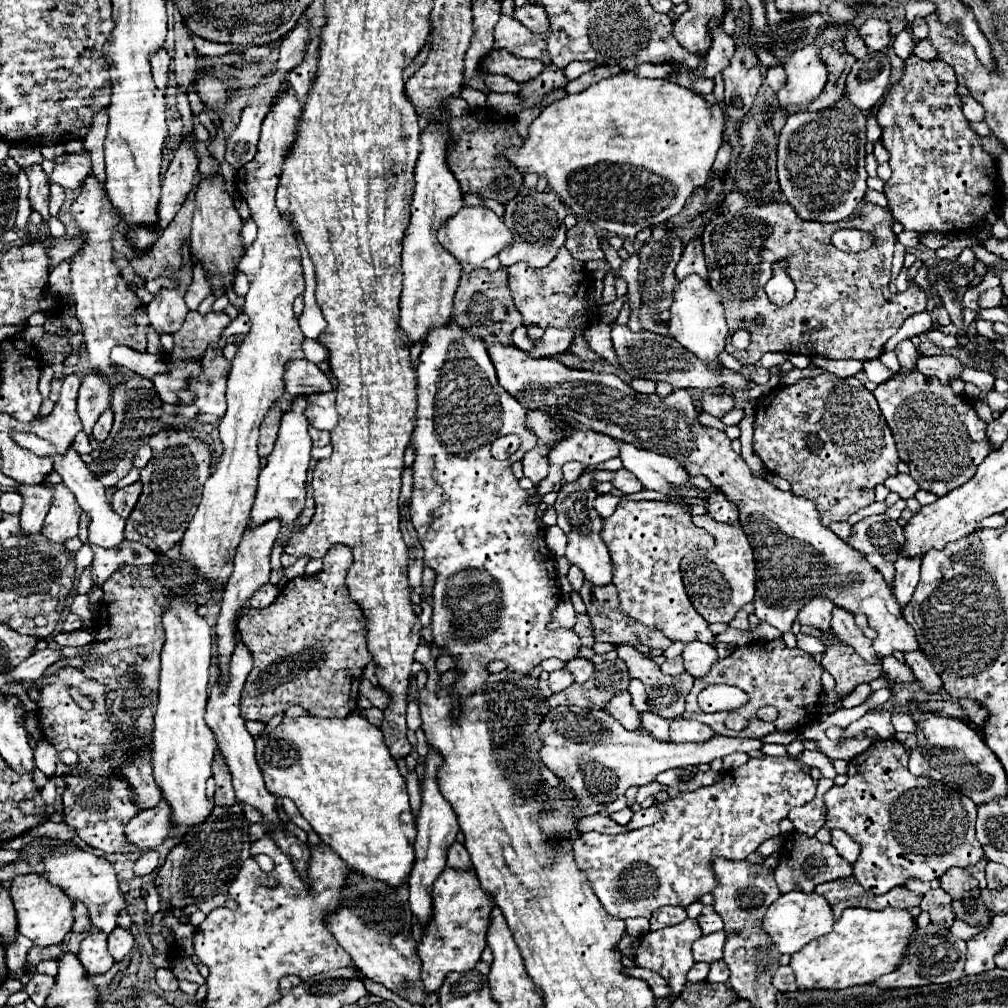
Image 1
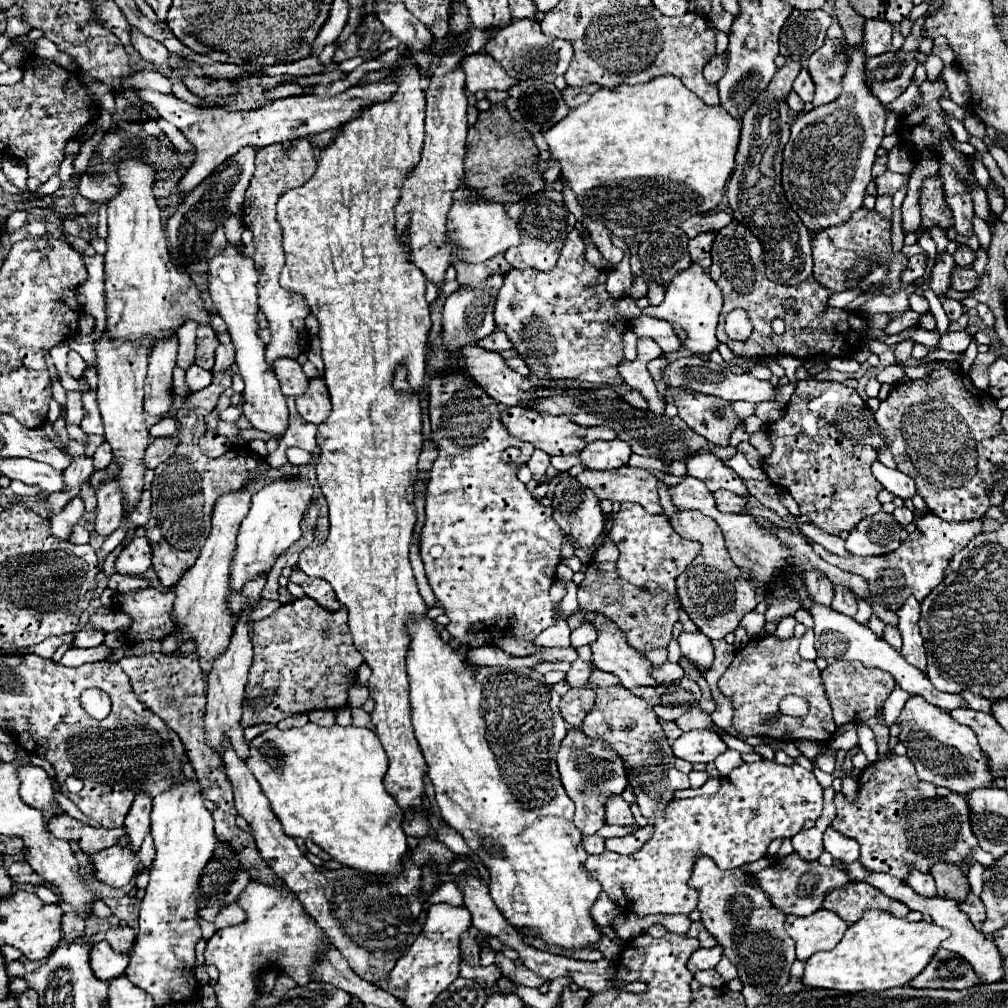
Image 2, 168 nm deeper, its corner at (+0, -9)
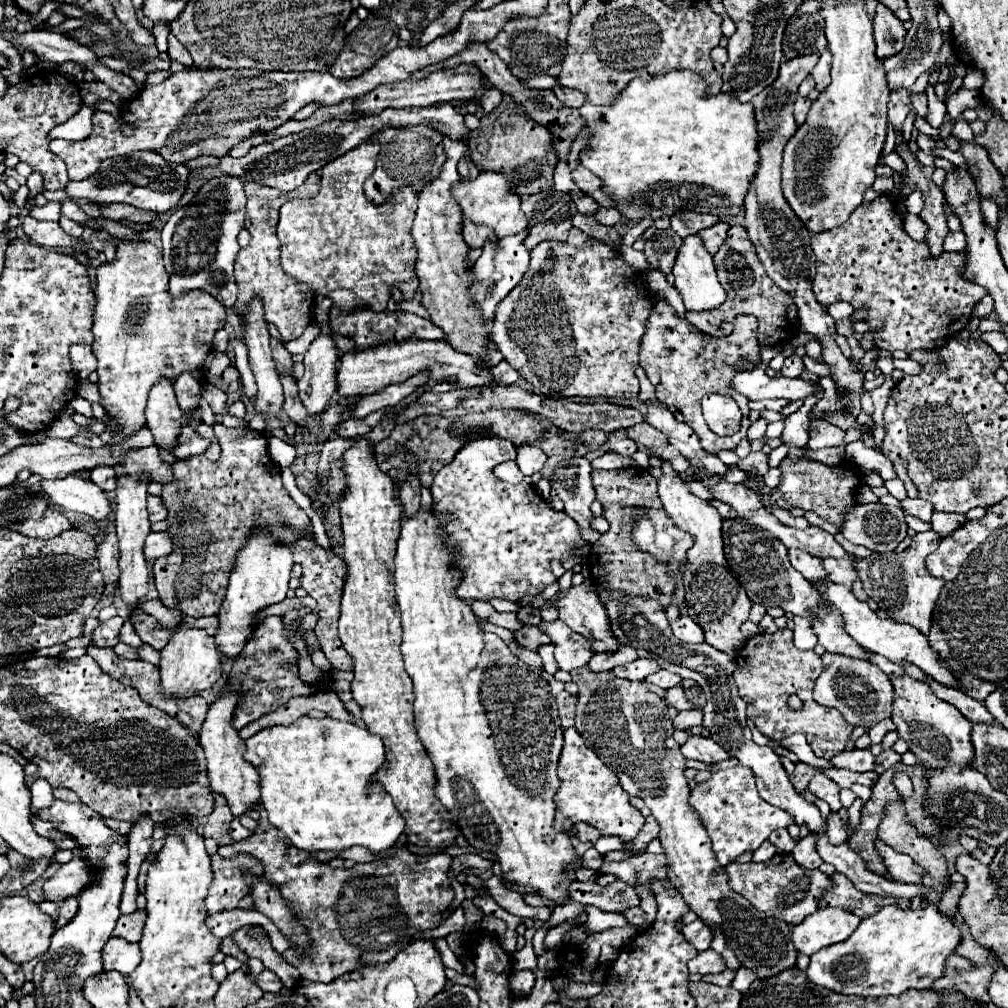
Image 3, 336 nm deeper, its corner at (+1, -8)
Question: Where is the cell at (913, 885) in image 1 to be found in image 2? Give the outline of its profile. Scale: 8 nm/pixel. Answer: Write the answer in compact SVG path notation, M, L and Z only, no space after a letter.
M912 869L906 877L906 883L920 895L926 895L926 897L934 897L936 895L936 885L934 885L934 879L930 873L924 873L924 871L918 871L918 869Z

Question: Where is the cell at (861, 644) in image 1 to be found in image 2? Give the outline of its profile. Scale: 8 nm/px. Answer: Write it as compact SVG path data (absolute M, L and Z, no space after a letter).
M834 589L832 607L838 613L844 613L848 617L854 617L856 615L856 597L852 597L852 593L848 593L848 589Z

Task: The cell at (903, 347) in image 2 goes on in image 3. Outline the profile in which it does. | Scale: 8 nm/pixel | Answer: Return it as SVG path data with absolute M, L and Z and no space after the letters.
M887 194L877 196L877 200L869 204L863 202L843 226L813 234L811 248L817 256L817 274L813 280L815 298L825 306L839 300L849 302L853 308L867 306L869 316L865 320L871 324L871 330L879 328L877 346L881 350L905 350L907 354L913 350L929 350L937 338L949 338L963 330L971 318L973 306L987 294L983 286L963 276L965 254L943 252L943 256L933 258L927 252L927 244L909 238L909 234L903 232L903 222L895 212L895 204L887 200Z

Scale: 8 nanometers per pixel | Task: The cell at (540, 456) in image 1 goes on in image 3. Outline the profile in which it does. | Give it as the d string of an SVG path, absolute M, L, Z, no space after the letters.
M519 446L517 448L517 466L525 476L531 476L535 472L541 472L545 466L545 452L535 446Z

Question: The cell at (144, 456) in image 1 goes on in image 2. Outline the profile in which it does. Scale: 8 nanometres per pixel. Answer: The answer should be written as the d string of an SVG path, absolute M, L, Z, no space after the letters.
M162 437L162 439L154 439L154 443L148 445L146 449L146 467L148 469L156 469L162 461L168 461L168 457L172 457L176 445L180 443L178 437Z

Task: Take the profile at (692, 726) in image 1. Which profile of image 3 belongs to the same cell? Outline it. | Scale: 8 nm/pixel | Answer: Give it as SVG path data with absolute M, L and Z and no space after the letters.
M689 736L687 742L681 744L681 754L699 762L719 762L729 758L729 754L709 736Z

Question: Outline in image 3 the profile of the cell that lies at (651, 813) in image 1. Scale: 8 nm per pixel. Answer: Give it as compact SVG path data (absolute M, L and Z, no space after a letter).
M601 836L595 842L595 848L599 854L607 854L611 850L623 850L627 846L627 842L623 842L621 838L613 838L613 836Z

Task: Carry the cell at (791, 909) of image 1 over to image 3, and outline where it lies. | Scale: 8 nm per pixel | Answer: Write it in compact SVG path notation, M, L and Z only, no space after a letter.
M819 908L801 924L793 926L793 946L799 954L815 954L817 950L847 940L859 926L859 918L839 908Z

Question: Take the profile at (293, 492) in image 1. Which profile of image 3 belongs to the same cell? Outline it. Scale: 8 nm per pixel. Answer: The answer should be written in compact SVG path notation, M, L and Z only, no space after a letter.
M257 524L249 530L249 536L245 540L245 546L237 552L237 558L233 562L233 570L229 572L229 586L227 586L227 596L223 600L221 612L219 612L219 630L215 632L215 642L219 650L235 658L243 650L245 642L249 640L253 632L253 618L255 612L281 602L289 590L287 582L291 578L291 566L293 566L293 550L295 544L285 544L277 538L273 538L271 530L263 524Z

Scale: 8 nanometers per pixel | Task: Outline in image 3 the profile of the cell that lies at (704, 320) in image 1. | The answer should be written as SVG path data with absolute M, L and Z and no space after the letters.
M689 236L683 240L683 246L679 248L679 256L673 266L673 276L675 276L675 288L679 290L687 312L711 312L719 308L727 298L727 292L717 280L713 258L703 248L699 236Z

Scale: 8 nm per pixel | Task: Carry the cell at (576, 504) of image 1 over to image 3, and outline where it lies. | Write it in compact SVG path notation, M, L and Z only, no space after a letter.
M553 456L543 468L543 476L551 480L553 490L565 504L565 512L581 526L591 528L595 490L591 484L591 464L585 458Z

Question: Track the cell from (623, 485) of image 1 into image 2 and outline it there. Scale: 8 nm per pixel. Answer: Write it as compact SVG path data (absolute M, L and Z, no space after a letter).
M618 467L612 471L592 471L586 469L576 477L584 487L592 489L598 499L618 501L618 503L638 503L652 515L662 515L664 509L658 501L658 479L646 469Z

